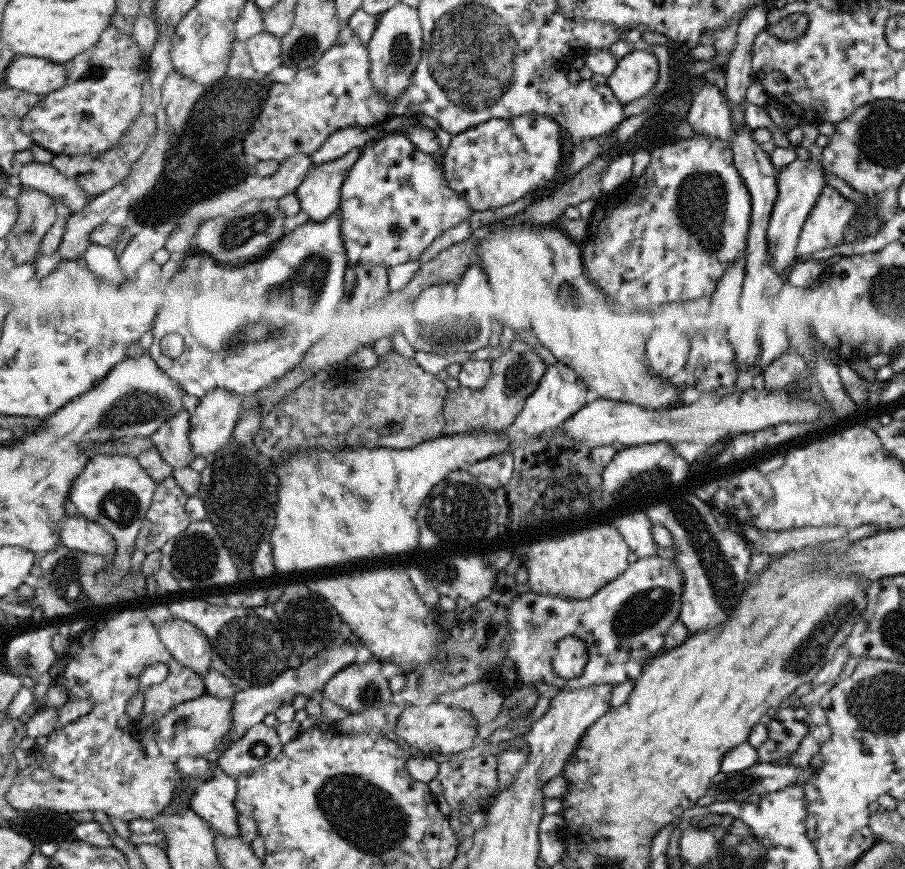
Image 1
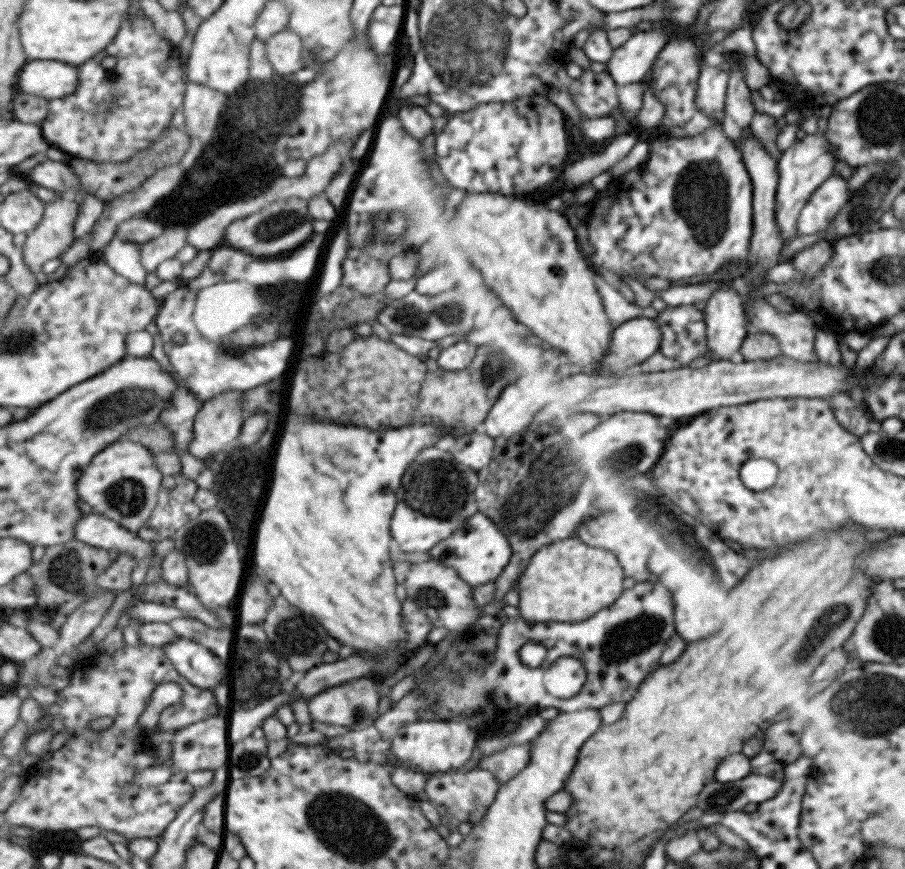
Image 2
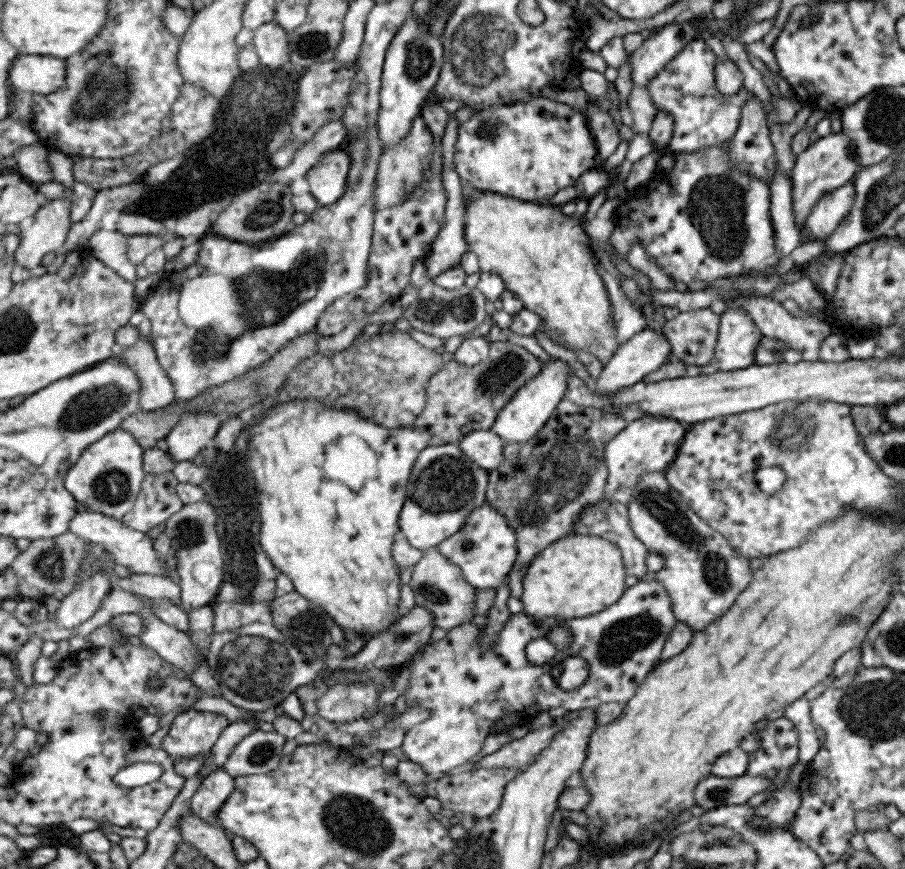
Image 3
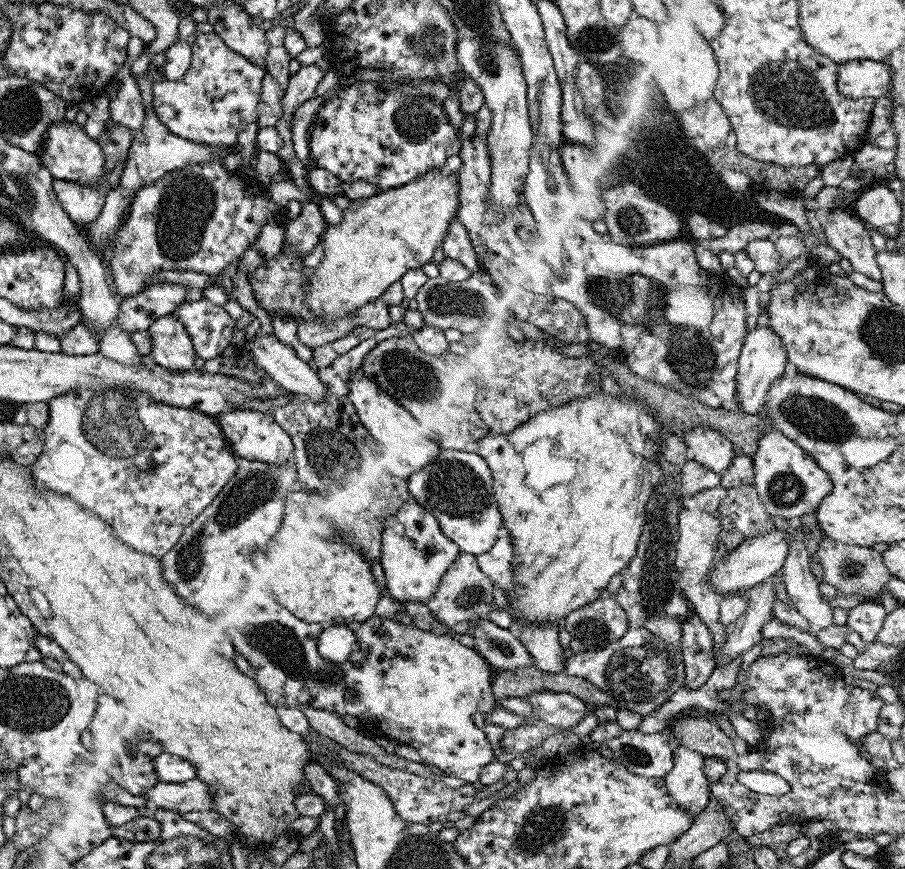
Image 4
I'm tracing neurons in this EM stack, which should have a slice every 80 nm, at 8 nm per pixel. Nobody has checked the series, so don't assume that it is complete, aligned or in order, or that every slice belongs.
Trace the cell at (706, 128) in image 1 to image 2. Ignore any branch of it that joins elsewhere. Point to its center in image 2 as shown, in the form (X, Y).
(713, 87)

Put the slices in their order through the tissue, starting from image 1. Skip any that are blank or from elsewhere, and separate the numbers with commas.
1, 2, 3, 4

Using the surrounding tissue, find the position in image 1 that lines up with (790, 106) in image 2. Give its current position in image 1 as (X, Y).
(793, 120)

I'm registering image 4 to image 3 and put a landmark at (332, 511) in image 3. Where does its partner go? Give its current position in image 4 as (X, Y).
(568, 516)

